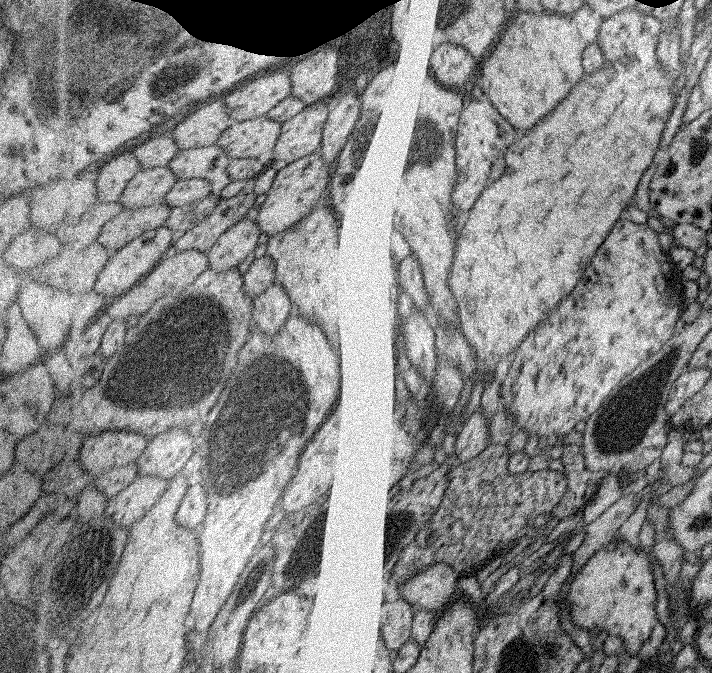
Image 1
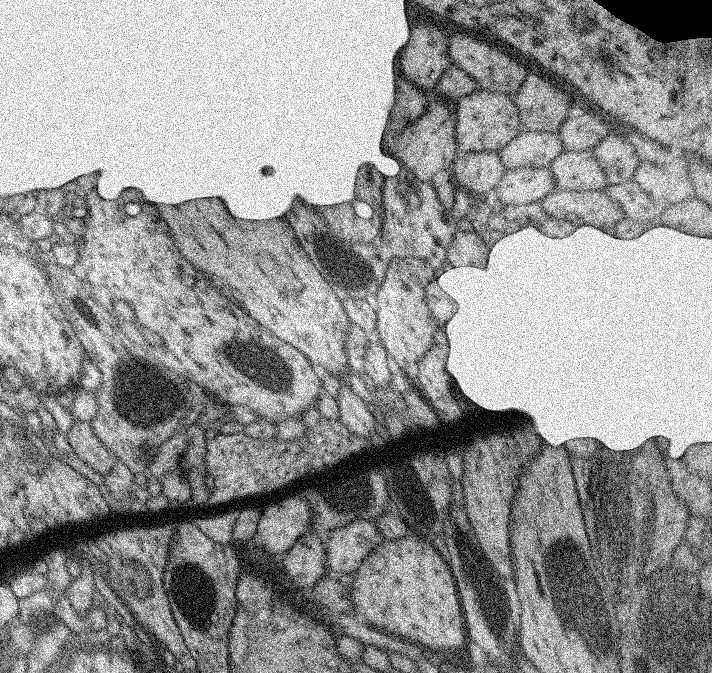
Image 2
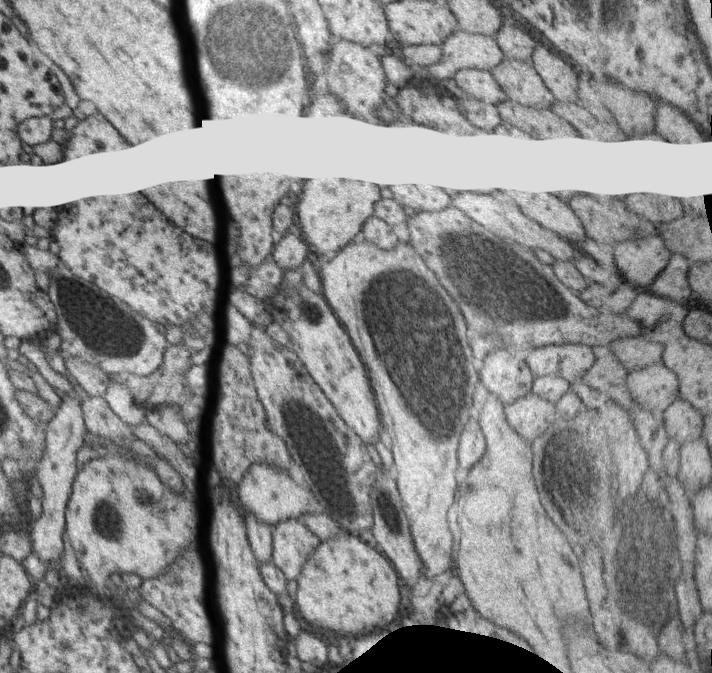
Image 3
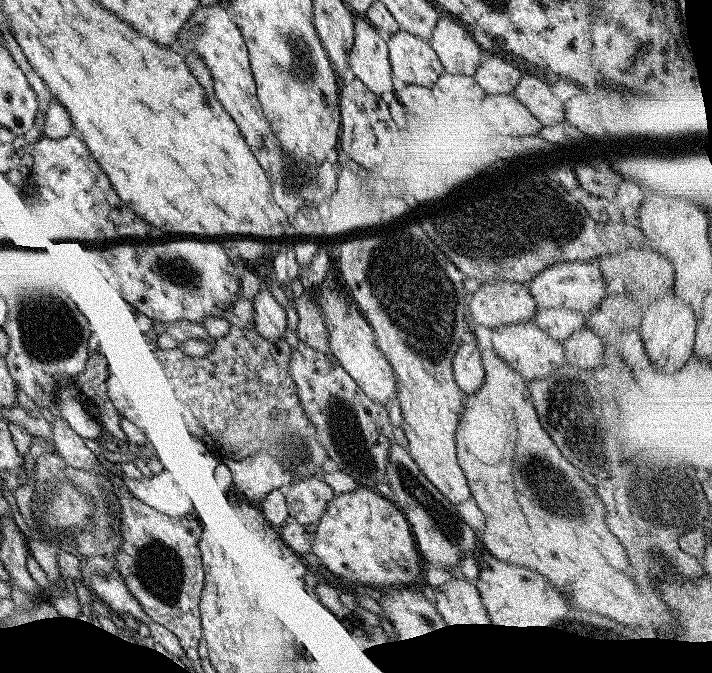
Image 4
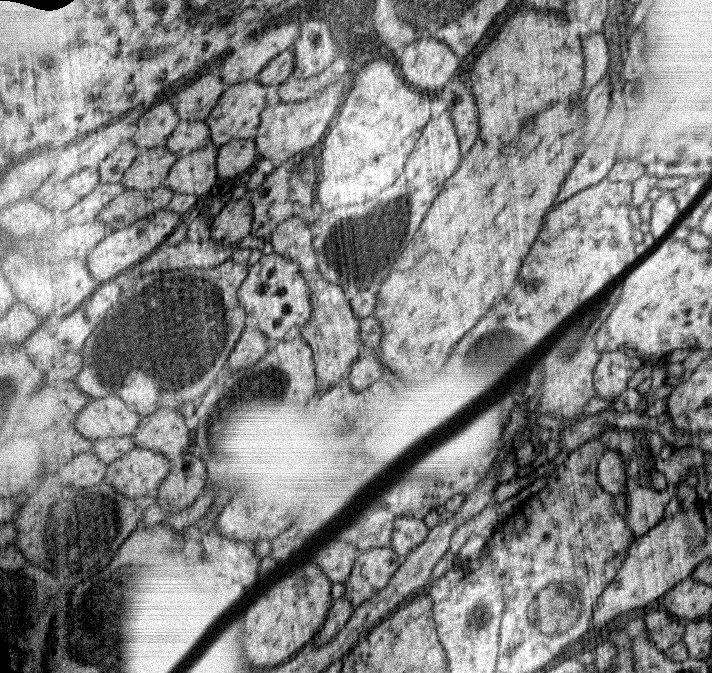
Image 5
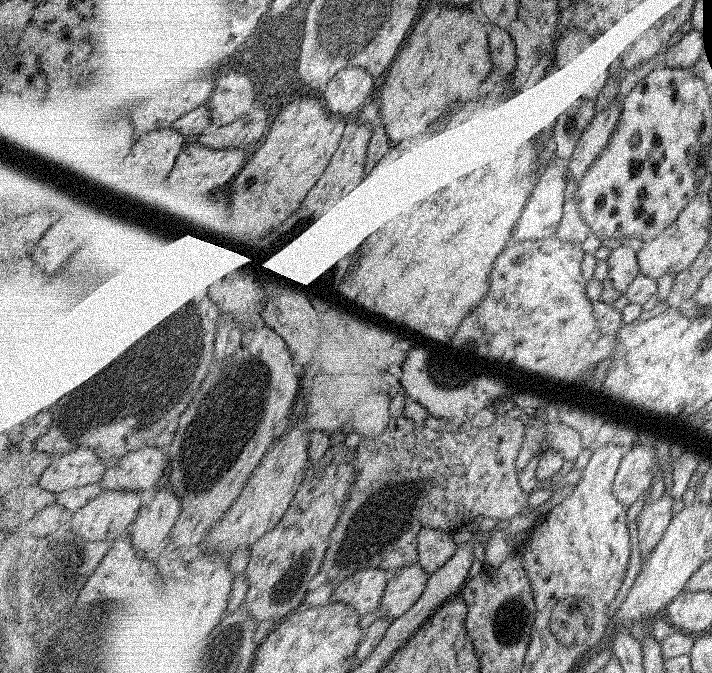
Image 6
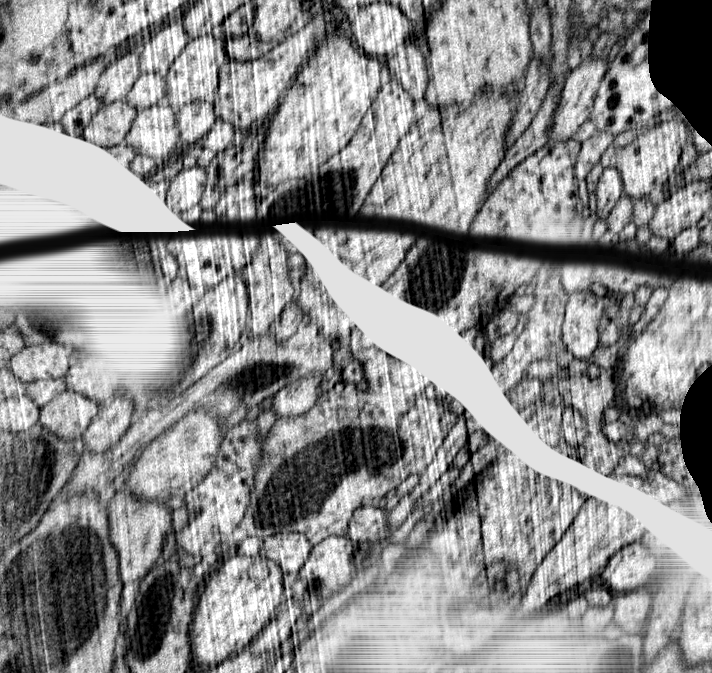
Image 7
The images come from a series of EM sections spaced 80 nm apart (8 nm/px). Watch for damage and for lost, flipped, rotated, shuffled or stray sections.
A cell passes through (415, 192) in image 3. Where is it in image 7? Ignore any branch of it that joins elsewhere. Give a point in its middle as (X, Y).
(187, 188)

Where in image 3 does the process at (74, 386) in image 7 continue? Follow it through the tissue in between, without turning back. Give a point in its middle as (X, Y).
(509, 379)

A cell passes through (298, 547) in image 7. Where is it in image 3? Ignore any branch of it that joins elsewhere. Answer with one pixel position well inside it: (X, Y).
(291, 543)

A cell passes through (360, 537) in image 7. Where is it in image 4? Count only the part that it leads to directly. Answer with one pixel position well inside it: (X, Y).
(254, 478)

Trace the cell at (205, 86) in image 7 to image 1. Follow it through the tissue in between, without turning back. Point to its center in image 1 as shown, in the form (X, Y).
(251, 139)

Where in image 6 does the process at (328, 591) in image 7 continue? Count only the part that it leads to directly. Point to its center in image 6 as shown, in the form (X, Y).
(402, 591)

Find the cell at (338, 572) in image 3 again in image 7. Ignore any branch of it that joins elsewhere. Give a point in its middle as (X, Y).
(239, 601)

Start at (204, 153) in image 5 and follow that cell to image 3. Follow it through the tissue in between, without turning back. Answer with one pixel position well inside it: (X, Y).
(480, 85)

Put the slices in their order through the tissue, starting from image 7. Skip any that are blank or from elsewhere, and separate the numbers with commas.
7, 5, 6, 2, 4, 1, 3

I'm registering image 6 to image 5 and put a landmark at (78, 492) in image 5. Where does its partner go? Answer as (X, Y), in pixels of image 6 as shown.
(40, 544)

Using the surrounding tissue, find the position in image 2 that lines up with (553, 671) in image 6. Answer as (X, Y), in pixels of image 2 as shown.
(156, 637)

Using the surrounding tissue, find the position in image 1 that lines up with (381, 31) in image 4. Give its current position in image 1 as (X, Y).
(290, 117)

